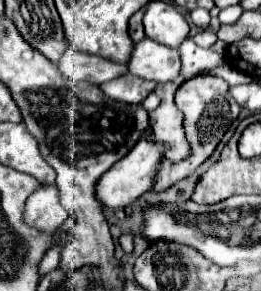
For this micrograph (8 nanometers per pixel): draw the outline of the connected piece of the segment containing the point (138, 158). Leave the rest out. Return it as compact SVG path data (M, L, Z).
M142 137L134 145L134 149L128 153L128 157L120 159L116 165L112 165L112 169L108 169L108 173L104 173L104 177L100 177L100 185L96 187L96 193L98 193L100 201L104 201L104 207L112 207L112 209L126 207L134 199L138 199L142 193L150 191L156 183L160 161L164 159L166 151L168 151L168 147L164 143Z

